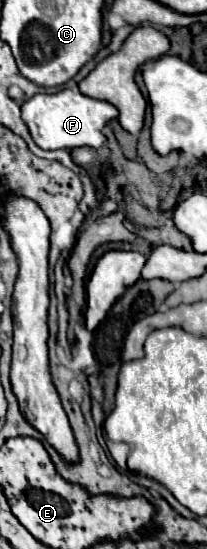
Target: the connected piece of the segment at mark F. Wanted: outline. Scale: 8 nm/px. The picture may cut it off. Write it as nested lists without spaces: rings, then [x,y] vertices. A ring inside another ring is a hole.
[[[63,89],[55,95],[35,95],[33,99],[23,103],[21,111],[33,141],[41,149],[75,149],[75,147],[99,149],[105,143],[105,135],[101,133],[103,127],[119,115],[111,103],[91,99],[81,93],[73,93],[71,89]]]

